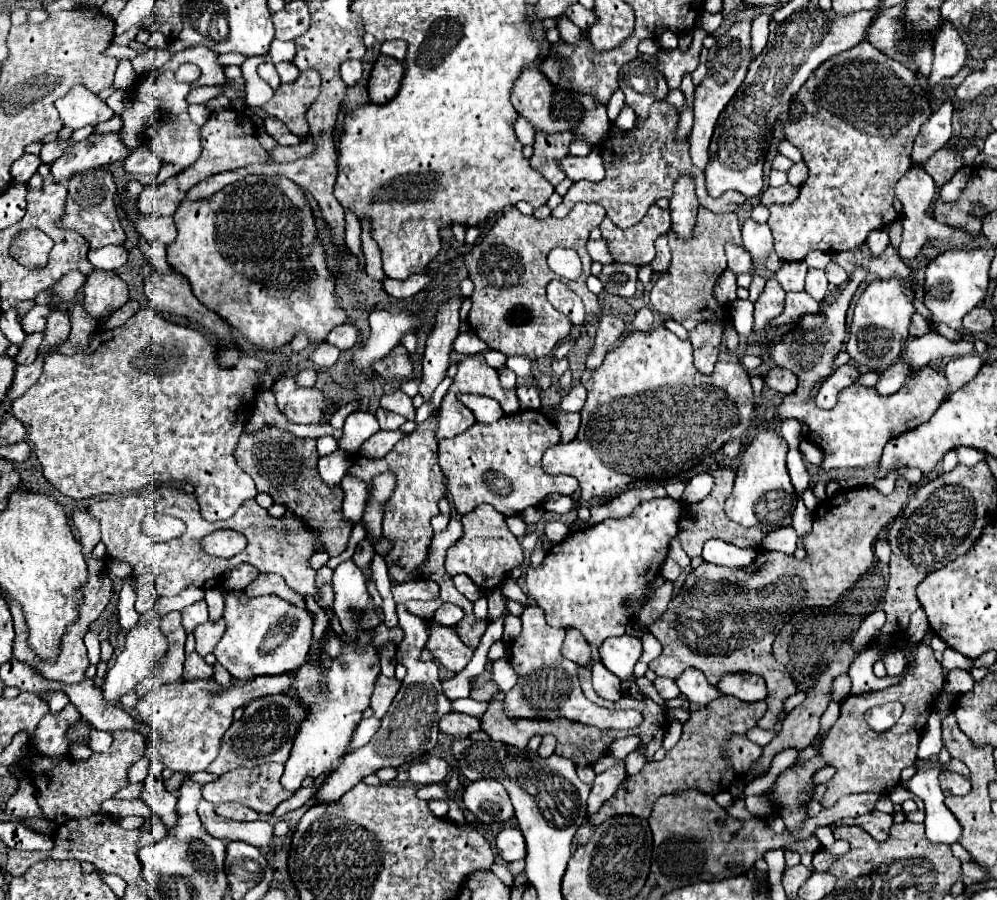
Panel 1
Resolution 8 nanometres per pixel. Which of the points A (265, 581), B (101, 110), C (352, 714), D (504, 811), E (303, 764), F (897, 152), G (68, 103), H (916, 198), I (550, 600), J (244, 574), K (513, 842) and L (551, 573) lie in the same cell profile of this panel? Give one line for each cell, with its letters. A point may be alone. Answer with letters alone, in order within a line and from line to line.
A
B G
C E
D
F
H
I L
J
K

